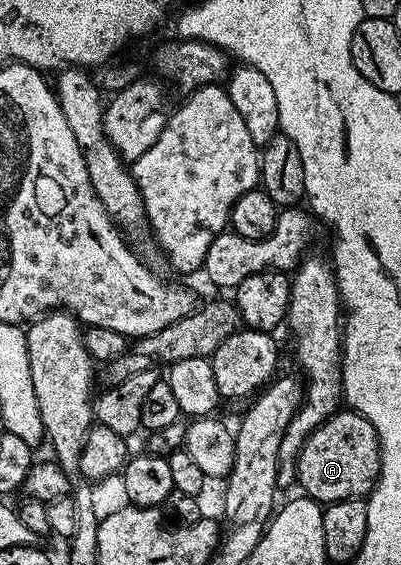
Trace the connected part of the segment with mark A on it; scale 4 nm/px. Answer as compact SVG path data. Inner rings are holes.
M342 409L333 415L323 425L311 433L311 437L303 445L303 449L297 454L297 478L296 482L306 496L317 500L322 505L338 503L344 499L359 499L368 496L377 478L381 475L381 442L377 440L377 430L362 415L352 409Z

